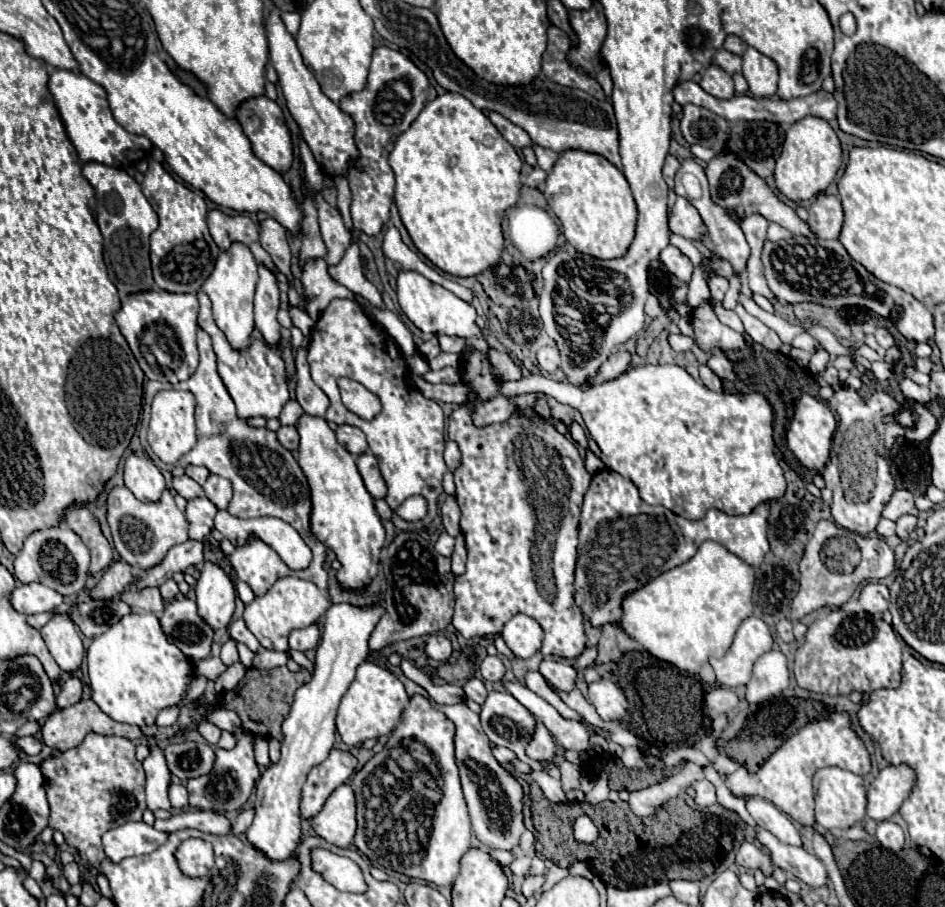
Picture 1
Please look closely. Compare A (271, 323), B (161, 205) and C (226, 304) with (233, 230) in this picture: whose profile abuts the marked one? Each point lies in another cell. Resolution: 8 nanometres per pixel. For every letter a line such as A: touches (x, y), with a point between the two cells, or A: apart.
A: touches (270, 271)
B: touches (210, 233)
C: touches (244, 246)

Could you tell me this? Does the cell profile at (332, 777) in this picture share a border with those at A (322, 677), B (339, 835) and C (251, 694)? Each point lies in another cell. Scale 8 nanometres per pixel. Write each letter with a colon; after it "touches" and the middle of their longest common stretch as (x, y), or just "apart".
A: touches (304, 783)
B: touches (326, 799)
C: apart

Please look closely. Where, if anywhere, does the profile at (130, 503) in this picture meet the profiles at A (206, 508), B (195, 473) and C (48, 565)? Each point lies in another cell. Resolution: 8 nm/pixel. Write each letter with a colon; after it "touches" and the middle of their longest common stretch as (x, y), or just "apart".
A: touches (186, 519)
B: apart
C: apart

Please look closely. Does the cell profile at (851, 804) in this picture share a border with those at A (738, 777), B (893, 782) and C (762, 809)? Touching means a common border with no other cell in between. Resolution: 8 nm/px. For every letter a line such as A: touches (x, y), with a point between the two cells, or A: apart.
A: touches (815, 792)
B: touches (866, 801)
C: apart

